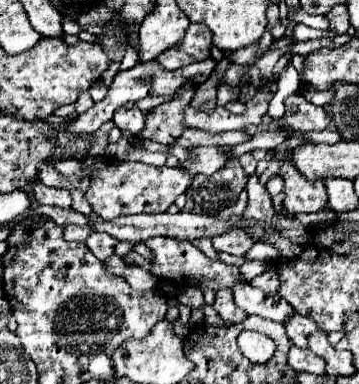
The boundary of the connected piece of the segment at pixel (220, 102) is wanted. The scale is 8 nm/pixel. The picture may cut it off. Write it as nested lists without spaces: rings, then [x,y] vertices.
[[[227,83],[222,84],[217,93],[217,106],[224,107],[227,103],[233,99],[237,99],[240,94],[240,87],[237,85],[229,85]]]

